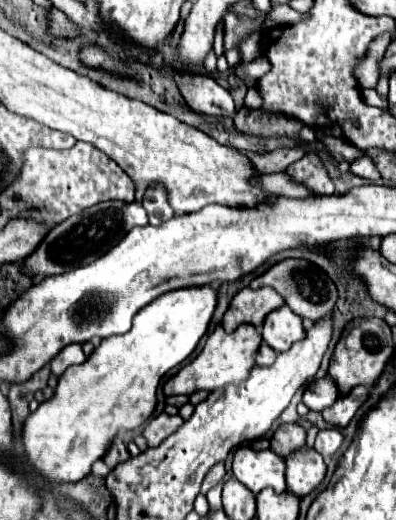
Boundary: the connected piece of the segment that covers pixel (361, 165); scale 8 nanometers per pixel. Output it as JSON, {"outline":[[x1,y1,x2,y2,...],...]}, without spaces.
{"outline":[[368,155,356,159,356,161,350,165,350,171,352,171,354,175,358,175,358,177,364,177,364,179,372,181,372,183,378,183,378,181,380,181,380,173,378,173,378,169,374,167,374,161,372,161]]}

